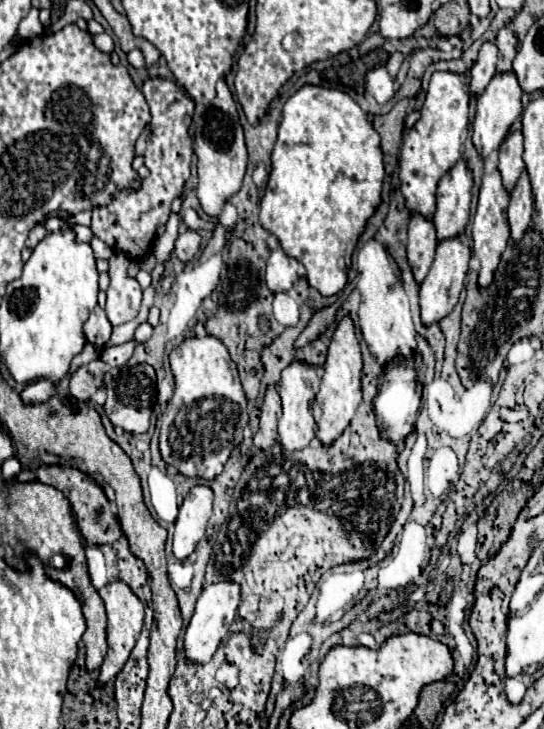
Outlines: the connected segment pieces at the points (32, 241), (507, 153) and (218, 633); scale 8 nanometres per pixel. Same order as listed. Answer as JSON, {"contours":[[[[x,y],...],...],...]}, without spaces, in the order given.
{"contours":[[[[37,224],[30,232],[26,240],[26,248],[23,249],[21,255],[23,262],[27,262],[30,258],[35,246],[45,237],[47,230],[42,224]]],[[[509,133],[509,137],[503,141],[501,153],[499,153],[499,173],[503,179],[505,191],[511,191],[523,173],[523,135],[521,133]]],[[[221,581],[221,583],[209,585],[207,589],[201,591],[201,595],[197,599],[195,613],[185,631],[185,641],[183,641],[185,659],[189,659],[197,665],[205,665],[207,661],[211,661],[211,657],[215,655],[220,642],[235,620],[240,598],[240,585],[231,583],[231,581]]]]}

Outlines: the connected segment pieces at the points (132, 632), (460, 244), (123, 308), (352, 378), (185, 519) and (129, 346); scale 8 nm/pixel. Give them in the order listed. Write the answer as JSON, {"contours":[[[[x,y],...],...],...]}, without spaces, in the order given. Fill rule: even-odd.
{"contours":[[[[109,583],[103,591],[103,601],[107,607],[107,643],[109,643],[109,653],[99,669],[99,679],[97,679],[97,687],[105,687],[111,679],[115,679],[115,675],[123,669],[131,649],[135,647],[135,641],[139,637],[139,631],[143,627],[143,603],[141,599],[131,591],[131,587],[127,587],[125,583]]],[[[455,237],[455,239],[445,239],[439,243],[437,253],[435,253],[435,261],[429,269],[429,275],[425,277],[425,281],[421,283],[419,289],[419,303],[421,303],[421,321],[425,327],[439,323],[443,317],[447,317],[451,313],[451,309],[455,307],[459,293],[465,285],[465,275],[469,269],[469,259],[471,259],[471,251],[469,245],[465,241],[465,237]]],[[[115,253],[109,259],[111,285],[107,289],[105,313],[113,325],[131,321],[139,313],[141,305],[141,287],[135,279],[127,275],[127,267],[129,267],[129,257],[123,253]]],[[[349,317],[341,319],[333,333],[333,341],[329,345],[327,361],[323,365],[323,377],[321,377],[321,391],[315,397],[313,403],[313,415],[317,423],[317,433],[315,437],[323,445],[331,445],[349,425],[353,419],[357,405],[361,403],[361,369],[363,369],[363,359],[361,359],[361,347],[355,337],[355,327]]],[[[207,485],[193,487],[185,497],[173,533],[173,555],[177,559],[187,559],[203,539],[211,515],[211,503],[213,491]]],[[[127,341],[123,345],[109,345],[109,347],[103,347],[99,351],[99,357],[111,365],[111,367],[121,367],[129,361],[129,357],[133,355],[133,349],[135,349],[135,341]]]]}

